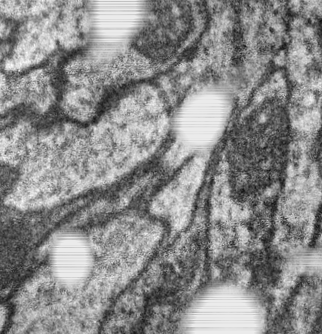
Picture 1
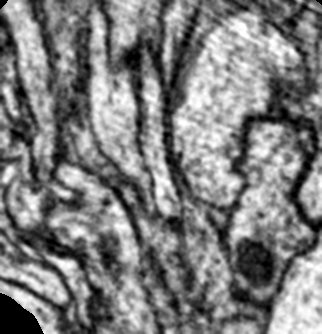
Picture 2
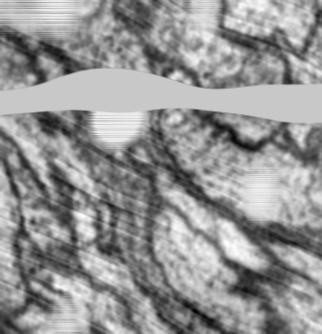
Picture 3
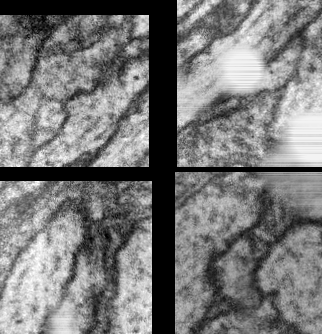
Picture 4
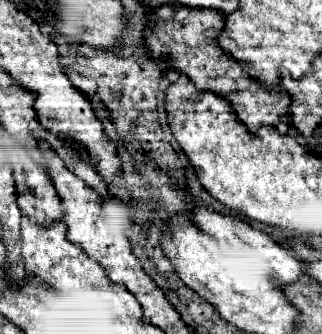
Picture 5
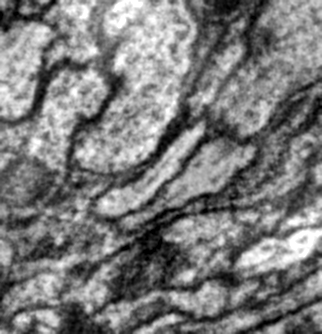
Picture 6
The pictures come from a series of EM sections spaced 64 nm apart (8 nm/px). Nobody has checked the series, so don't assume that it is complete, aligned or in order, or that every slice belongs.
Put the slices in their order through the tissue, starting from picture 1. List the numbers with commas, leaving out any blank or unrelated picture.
1, 6, 2, 3, 5, 4

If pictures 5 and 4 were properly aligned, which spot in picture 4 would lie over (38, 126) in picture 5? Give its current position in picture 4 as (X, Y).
(205, 45)

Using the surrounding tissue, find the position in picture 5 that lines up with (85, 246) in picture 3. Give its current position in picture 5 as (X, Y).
(84, 236)

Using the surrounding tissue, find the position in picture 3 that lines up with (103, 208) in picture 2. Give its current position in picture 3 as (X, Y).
(93, 207)

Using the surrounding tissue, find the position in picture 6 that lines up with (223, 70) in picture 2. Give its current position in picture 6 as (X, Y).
(174, 53)

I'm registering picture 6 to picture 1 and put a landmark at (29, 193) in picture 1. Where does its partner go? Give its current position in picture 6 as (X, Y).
(167, 32)

